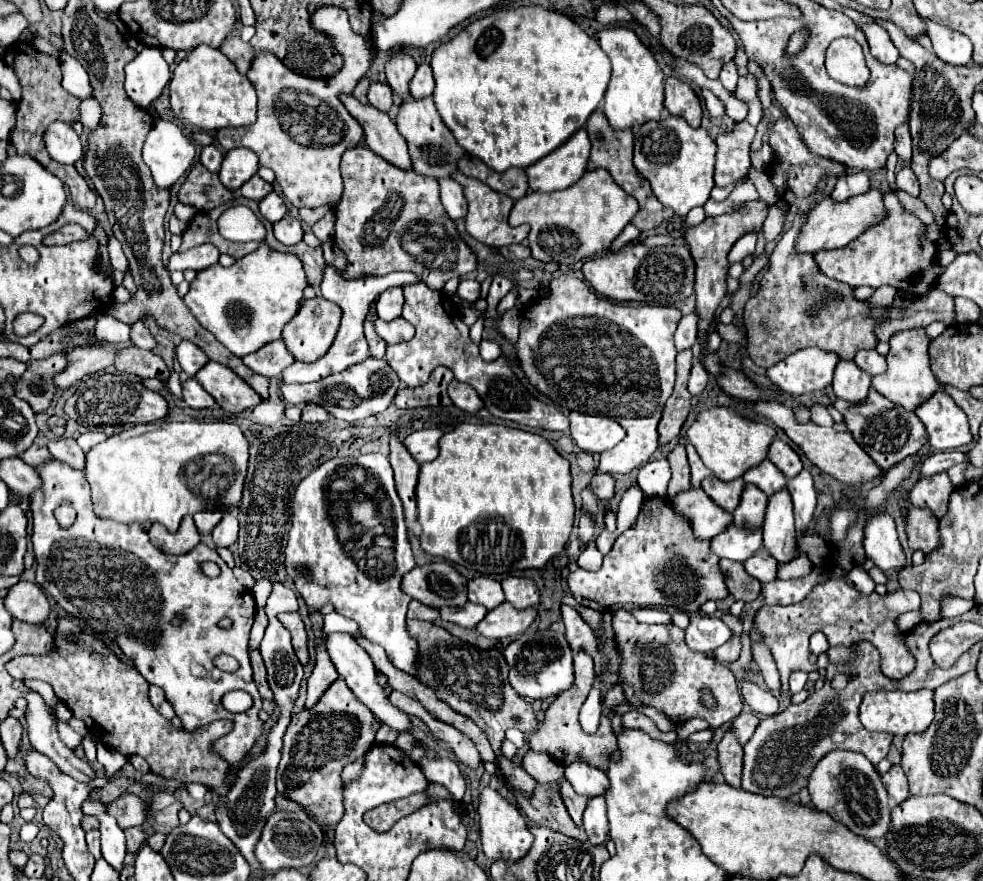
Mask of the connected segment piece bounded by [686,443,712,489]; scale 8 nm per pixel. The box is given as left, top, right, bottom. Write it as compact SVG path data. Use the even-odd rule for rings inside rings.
M686 443L686 453L688 453L690 469L692 469L692 487L694 487L694 489L698 489L698 487L700 487L700 481L702 481L704 477L710 477L710 475L712 475L712 471L708 471L708 469L704 467L704 463L700 461L700 457L698 457L696 449L694 449L690 443Z

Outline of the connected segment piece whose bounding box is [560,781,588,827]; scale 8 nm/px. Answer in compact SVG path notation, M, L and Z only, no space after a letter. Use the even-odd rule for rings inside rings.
M568 781L562 783L560 793L562 793L562 799L566 803L566 809L568 809L572 821L576 823L576 827L582 827L582 813L584 813L584 807L588 803L588 797L576 795L576 791L572 791L572 785Z

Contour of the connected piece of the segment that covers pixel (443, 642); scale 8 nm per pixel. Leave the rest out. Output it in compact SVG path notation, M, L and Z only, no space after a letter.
M412 619L406 623L406 627L408 627L408 633L420 645L420 659L416 661L414 677L420 679L420 683L430 687L432 691L436 691L436 695L440 695L440 699L444 699L444 703L448 703L456 713L472 719L486 733L494 753L500 759L498 765L504 777L508 779L508 787L516 787L516 789L532 793L536 781L524 771L524 767L520 767L512 759L506 759L500 751L504 733L508 729L514 727L530 735L538 725L532 703L516 695L516 691L512 691L512 685L508 683L508 663L504 663L502 651L478 649L470 643L456 639L444 627L438 627L430 621Z

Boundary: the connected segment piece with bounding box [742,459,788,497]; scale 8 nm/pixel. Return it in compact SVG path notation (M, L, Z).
M764 459L760 465L748 469L748 471L742 475L742 479L744 479L746 483L752 483L752 485L760 487L768 497L774 495L776 491L780 491L780 489L788 483L788 479L780 473L780 469L776 469L776 467L772 465L772 461L768 461L768 459Z

